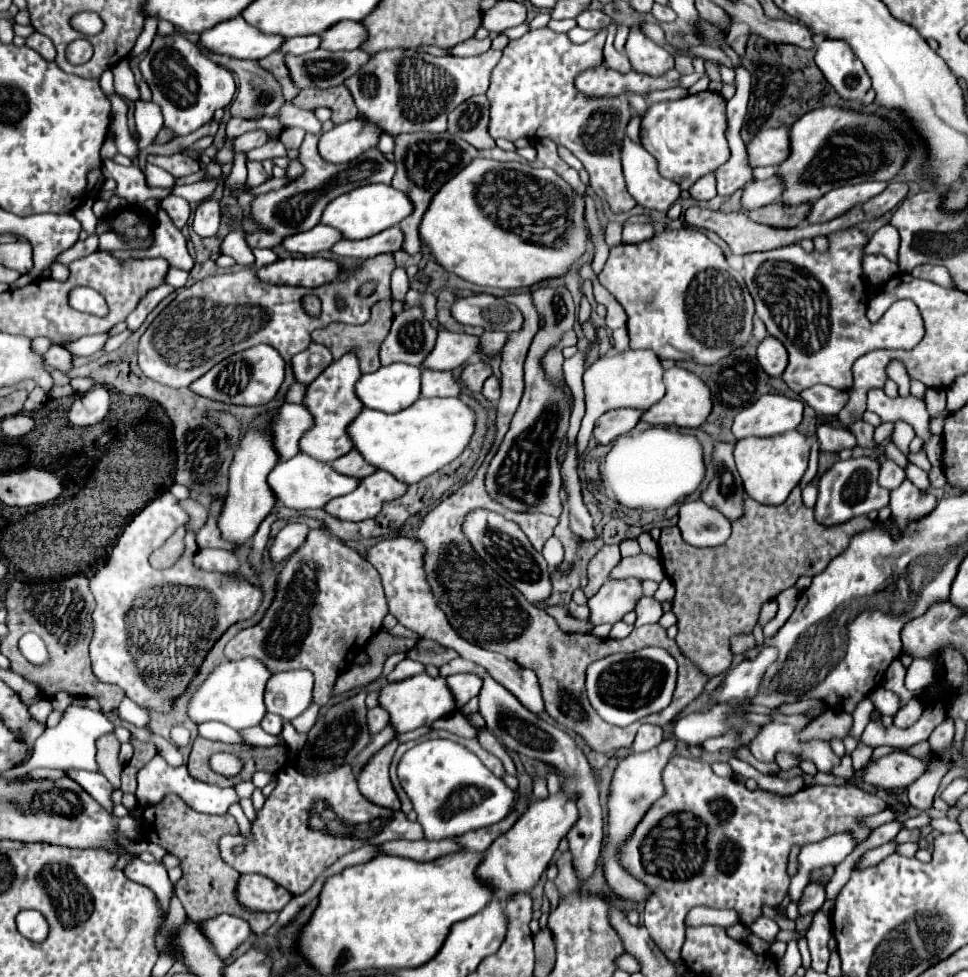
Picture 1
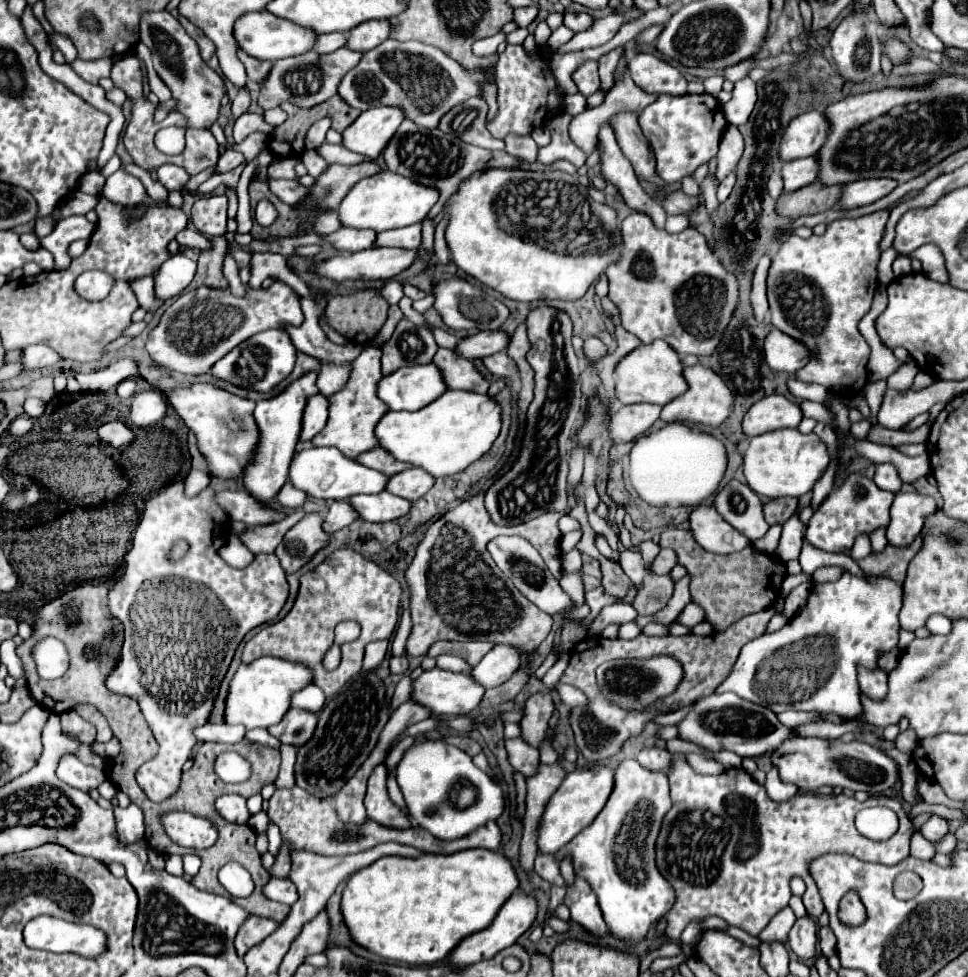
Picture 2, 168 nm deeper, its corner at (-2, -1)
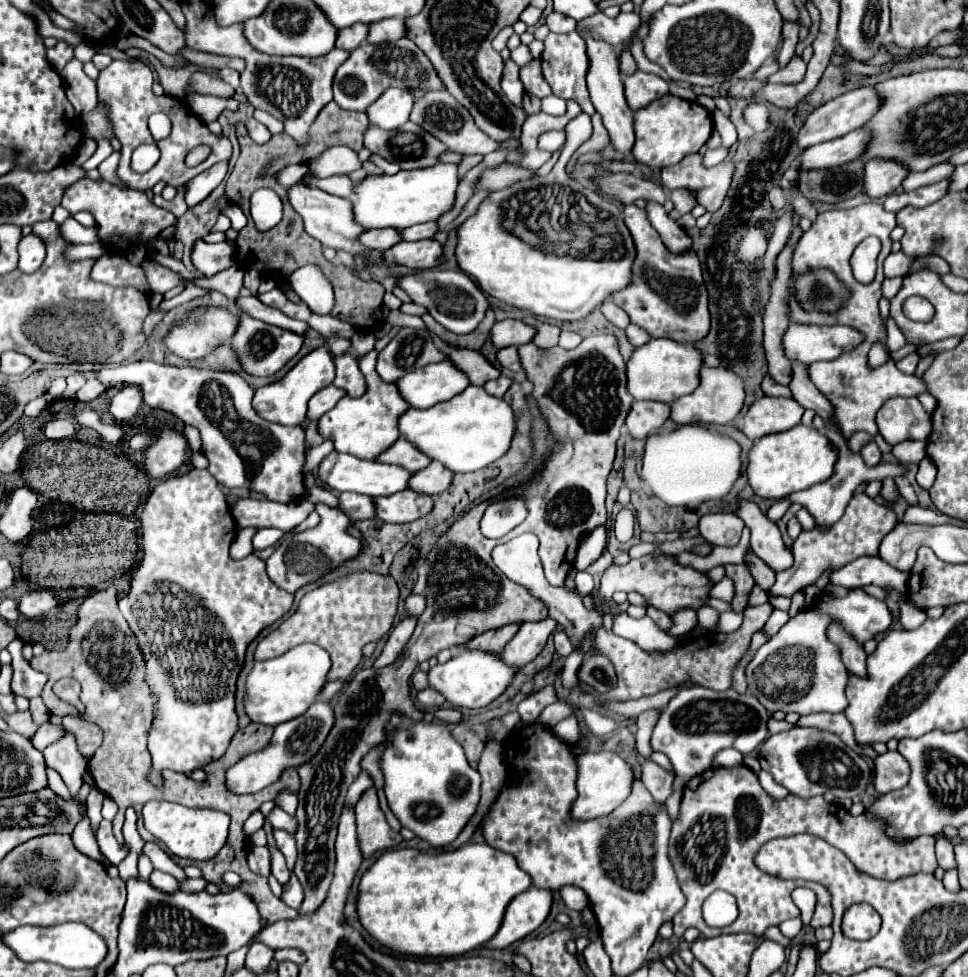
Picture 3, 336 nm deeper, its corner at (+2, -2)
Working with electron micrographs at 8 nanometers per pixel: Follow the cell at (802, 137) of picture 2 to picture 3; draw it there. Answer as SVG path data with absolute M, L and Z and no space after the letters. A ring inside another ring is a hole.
M868 86L868 88L860 88L860 90L852 90L852 92L846 92L830 102L826 102L824 106L816 108L804 122L804 126L800 128L800 134L798 134L798 148L800 150L806 150L814 144L822 144L822 142L828 142L828 140L834 140L834 138L840 138L852 130L858 130L858 126L862 126L862 122L866 122L866 118L870 118L870 114L874 114L874 110L878 108L878 96L874 94L874 88Z

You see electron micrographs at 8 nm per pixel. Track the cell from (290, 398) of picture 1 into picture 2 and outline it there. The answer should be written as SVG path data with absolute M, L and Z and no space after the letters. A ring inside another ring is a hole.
M342 363L342 365L322 365L320 367L320 375L318 375L318 389L322 395L334 395L340 389L344 389L344 385L350 379L350 371L352 371L352 363Z

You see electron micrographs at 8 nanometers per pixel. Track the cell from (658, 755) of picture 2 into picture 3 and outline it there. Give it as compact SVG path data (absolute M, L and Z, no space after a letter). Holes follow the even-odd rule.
M644 760L644 762L640 764L640 768L642 768L642 782L644 782L644 786L648 788L648 792L650 792L658 802L664 804L664 800L668 798L668 794L670 794L670 790L672 790L672 780L674 780L672 772L666 770L666 768L662 768L662 766L658 766L658 764L652 762L652 760Z

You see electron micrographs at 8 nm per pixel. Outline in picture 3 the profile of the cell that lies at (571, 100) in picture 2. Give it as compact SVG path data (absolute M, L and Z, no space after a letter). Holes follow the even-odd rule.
M550 94L542 100L542 112L552 114L552 116L562 116L562 114L566 114L566 100Z

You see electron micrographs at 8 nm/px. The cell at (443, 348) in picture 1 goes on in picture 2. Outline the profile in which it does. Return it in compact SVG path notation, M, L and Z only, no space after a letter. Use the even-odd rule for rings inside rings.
M502 329L496 331L480 331L474 333L462 341L458 341L456 353L468 359L484 359L488 355L494 355L498 351L504 351L510 343L510 335Z

